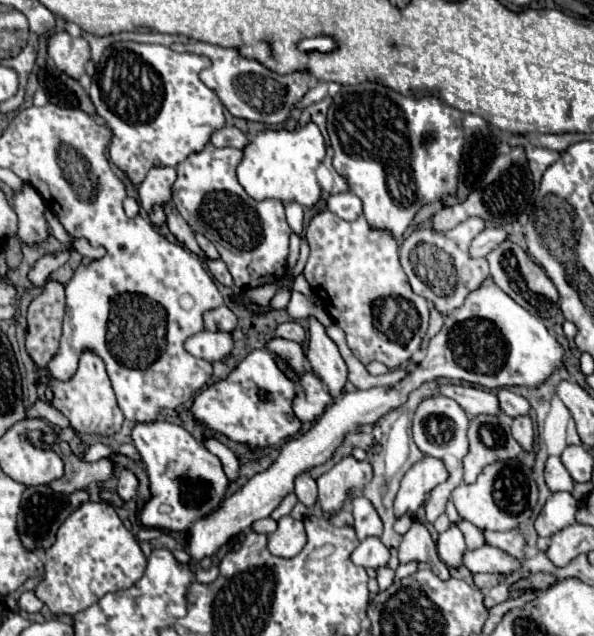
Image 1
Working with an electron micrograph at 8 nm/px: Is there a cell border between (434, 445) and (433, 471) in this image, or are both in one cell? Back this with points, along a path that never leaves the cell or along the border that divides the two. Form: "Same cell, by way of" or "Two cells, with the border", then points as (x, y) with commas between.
Two cells, with the border (424, 507), (432, 490), (449, 478), (449, 472), (446, 466), (444, 466), (444, 462), (439, 461), (438, 458), (425, 455)

